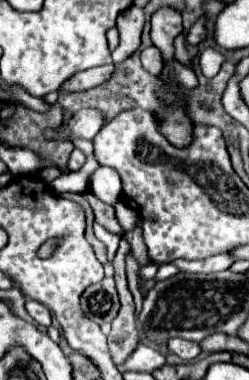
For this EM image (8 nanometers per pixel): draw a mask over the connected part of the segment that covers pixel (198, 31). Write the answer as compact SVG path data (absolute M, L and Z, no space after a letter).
M202 16L189 30L186 34L185 41L187 46L189 44L193 44L193 46L197 46L201 40L206 39L207 32L205 28L206 18Z

